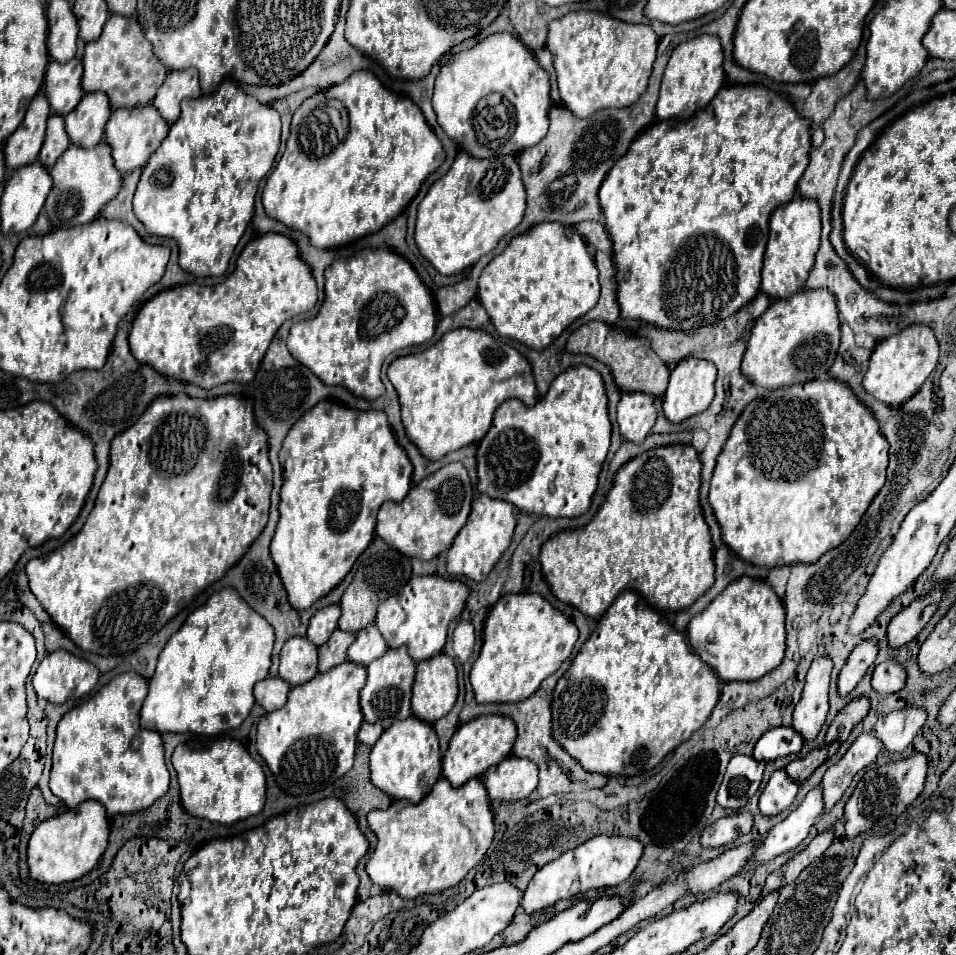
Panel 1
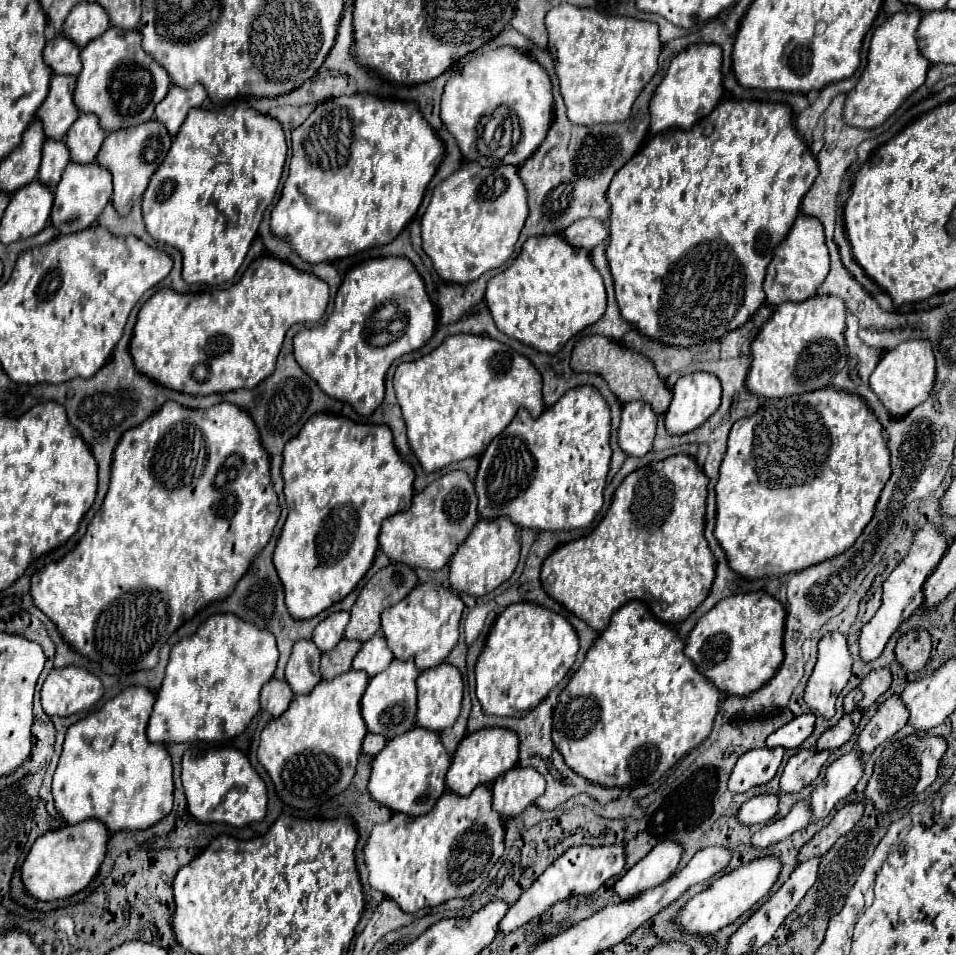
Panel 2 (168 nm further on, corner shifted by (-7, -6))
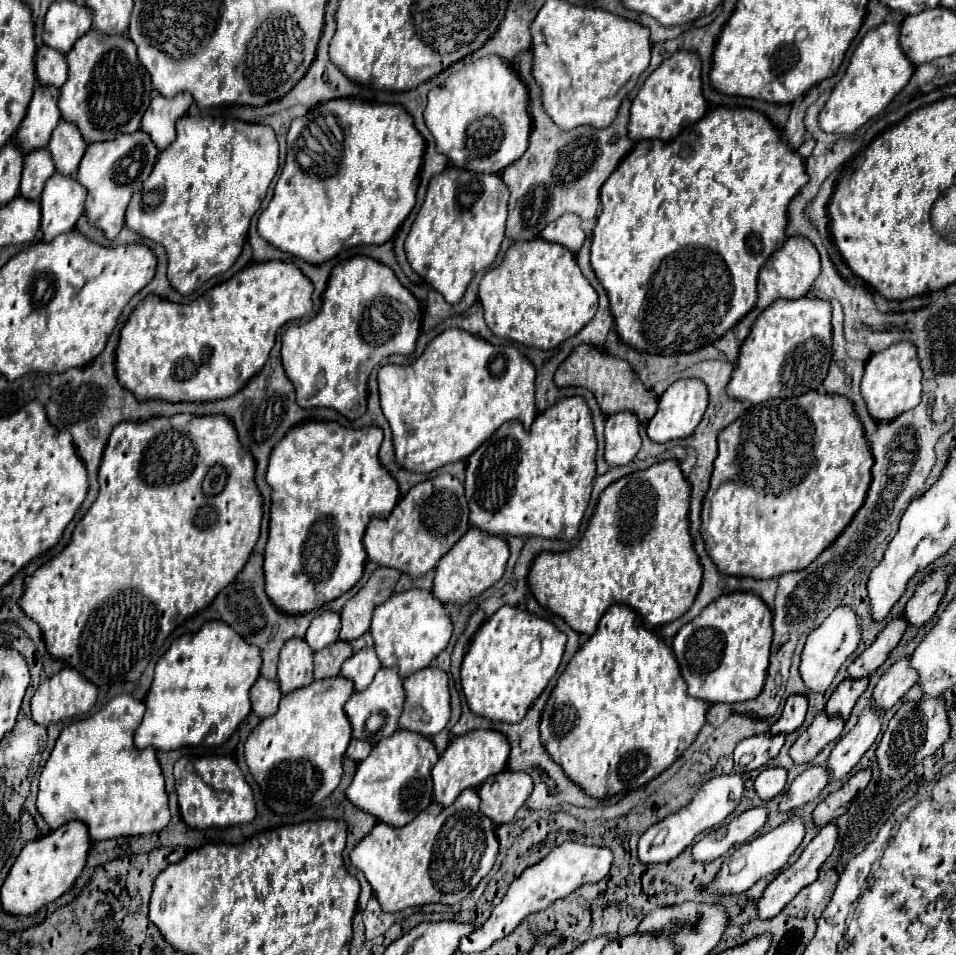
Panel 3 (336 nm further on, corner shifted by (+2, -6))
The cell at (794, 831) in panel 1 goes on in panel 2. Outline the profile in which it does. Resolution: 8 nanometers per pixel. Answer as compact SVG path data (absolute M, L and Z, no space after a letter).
M856 750L832 762L826 770L824 780L812 790L810 798L812 822L824 820L830 814L830 810L854 790L860 776L862 776L862 760L858 758Z

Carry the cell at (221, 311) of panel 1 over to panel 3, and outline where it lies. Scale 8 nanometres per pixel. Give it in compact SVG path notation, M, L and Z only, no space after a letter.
M263 262L251 264L221 282L203 298L191 304L175 304L159 296L145 298L121 330L117 346L117 378L137 398L159 398L169 402L207 402L233 396L255 376L275 344L275 334L285 322L305 316L311 310L313 284L293 264Z

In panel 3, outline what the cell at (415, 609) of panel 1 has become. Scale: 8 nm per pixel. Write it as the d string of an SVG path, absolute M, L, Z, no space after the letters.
M417 588L393 594L387 602L375 608L371 622L371 636L381 664L385 668L397 668L401 678L427 668L437 658L437 654L445 650L451 632L453 624L445 606L433 598L431 592Z

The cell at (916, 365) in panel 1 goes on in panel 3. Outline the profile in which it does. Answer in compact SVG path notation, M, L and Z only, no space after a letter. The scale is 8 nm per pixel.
M897 342L877 354L873 354L865 364L865 374L861 380L861 396L873 420L889 422L899 414L915 408L921 402L921 366L917 350L911 342Z

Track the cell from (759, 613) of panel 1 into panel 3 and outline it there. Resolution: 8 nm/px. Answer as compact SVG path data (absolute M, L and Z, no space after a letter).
M731 592L723 594L715 602L711 602L697 618L687 622L673 638L673 654L679 662L679 670L683 680L687 682L687 694L699 700L717 704L733 704L743 700L753 700L765 682L767 666L769 666L769 648L771 648L771 610L765 602L753 592Z

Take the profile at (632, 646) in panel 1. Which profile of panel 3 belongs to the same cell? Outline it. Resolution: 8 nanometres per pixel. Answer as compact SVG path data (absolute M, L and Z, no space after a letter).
M611 606L605 612L605 616L601 618L597 632L577 650L577 654L573 656L573 660L567 664L565 672L557 680L557 688L551 692L551 696L547 700L547 706L541 714L541 742L543 742L545 750L549 752L549 756L563 768L563 772L567 774L567 778L571 782L575 782L591 798L601 800L605 796L615 796L619 792L637 790L637 788L645 786L649 780L657 778L663 770L667 770L693 744L693 740L697 738L699 730L705 724L705 714L707 714L705 702L701 702L697 698L691 698L687 694L687 686L685 686L685 680L679 674L679 666L677 666L677 660L673 656L673 650L655 632L645 628L645 622L641 622L641 618L635 610L631 610L629 606Z

